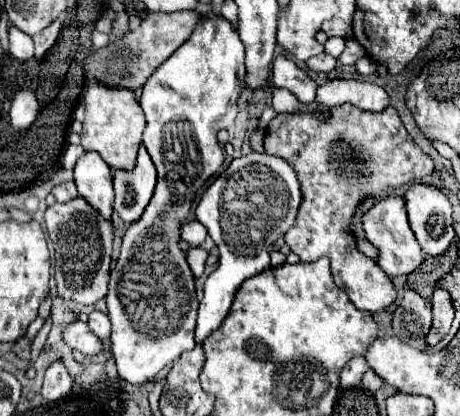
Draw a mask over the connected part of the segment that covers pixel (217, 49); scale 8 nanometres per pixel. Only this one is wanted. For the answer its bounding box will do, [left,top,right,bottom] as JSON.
[106,16,244,386]

